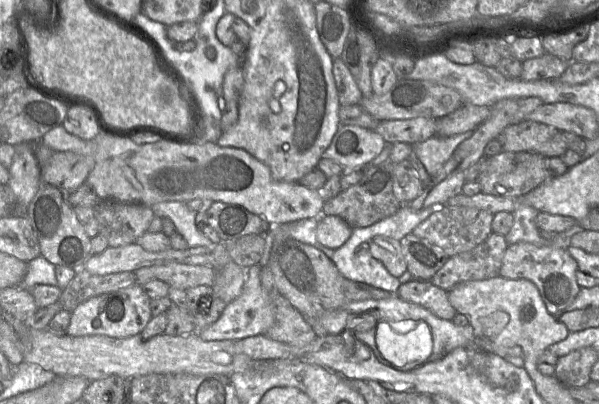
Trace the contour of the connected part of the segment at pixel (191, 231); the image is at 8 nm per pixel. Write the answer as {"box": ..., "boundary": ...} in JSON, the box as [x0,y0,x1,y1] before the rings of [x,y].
{"box":[151,201,213,248],"boundary":[[[163,201],[151,206],[154,215],[169,218],[176,226],[177,231],[184,237],[189,248],[211,246],[213,242],[206,237],[196,226],[196,213],[186,202]]]}

